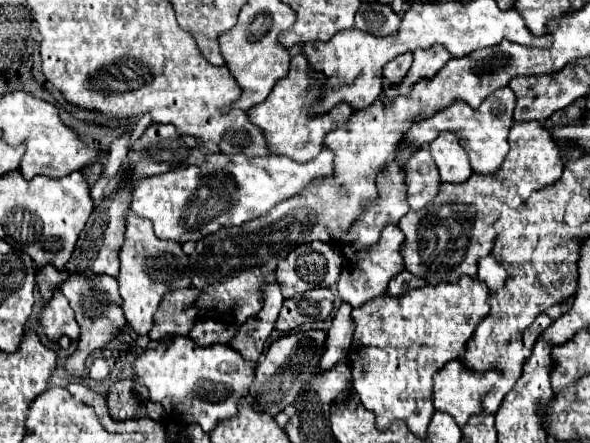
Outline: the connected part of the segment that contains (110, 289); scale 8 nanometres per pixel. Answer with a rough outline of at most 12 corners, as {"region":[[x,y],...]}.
{"region":[[71,275],[61,287],[81,327],[65,361],[81,377],[85,359],[125,327],[113,277]]}

